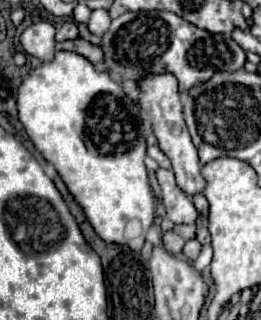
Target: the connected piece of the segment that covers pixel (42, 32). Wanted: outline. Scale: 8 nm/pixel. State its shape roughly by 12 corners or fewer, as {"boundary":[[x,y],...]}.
{"boundary":[[32,23],[22,31],[24,53],[54,59],[54,27]]}

